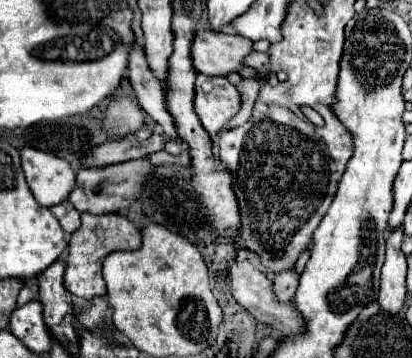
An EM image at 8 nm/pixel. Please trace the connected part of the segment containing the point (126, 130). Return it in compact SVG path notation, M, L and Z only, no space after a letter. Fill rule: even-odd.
M116 100L108 106L106 110L106 120L102 124L104 130L108 132L114 132L118 136L128 136L128 134L134 134L142 128L144 124L144 116L142 116L142 110L138 106L134 106L130 100Z

